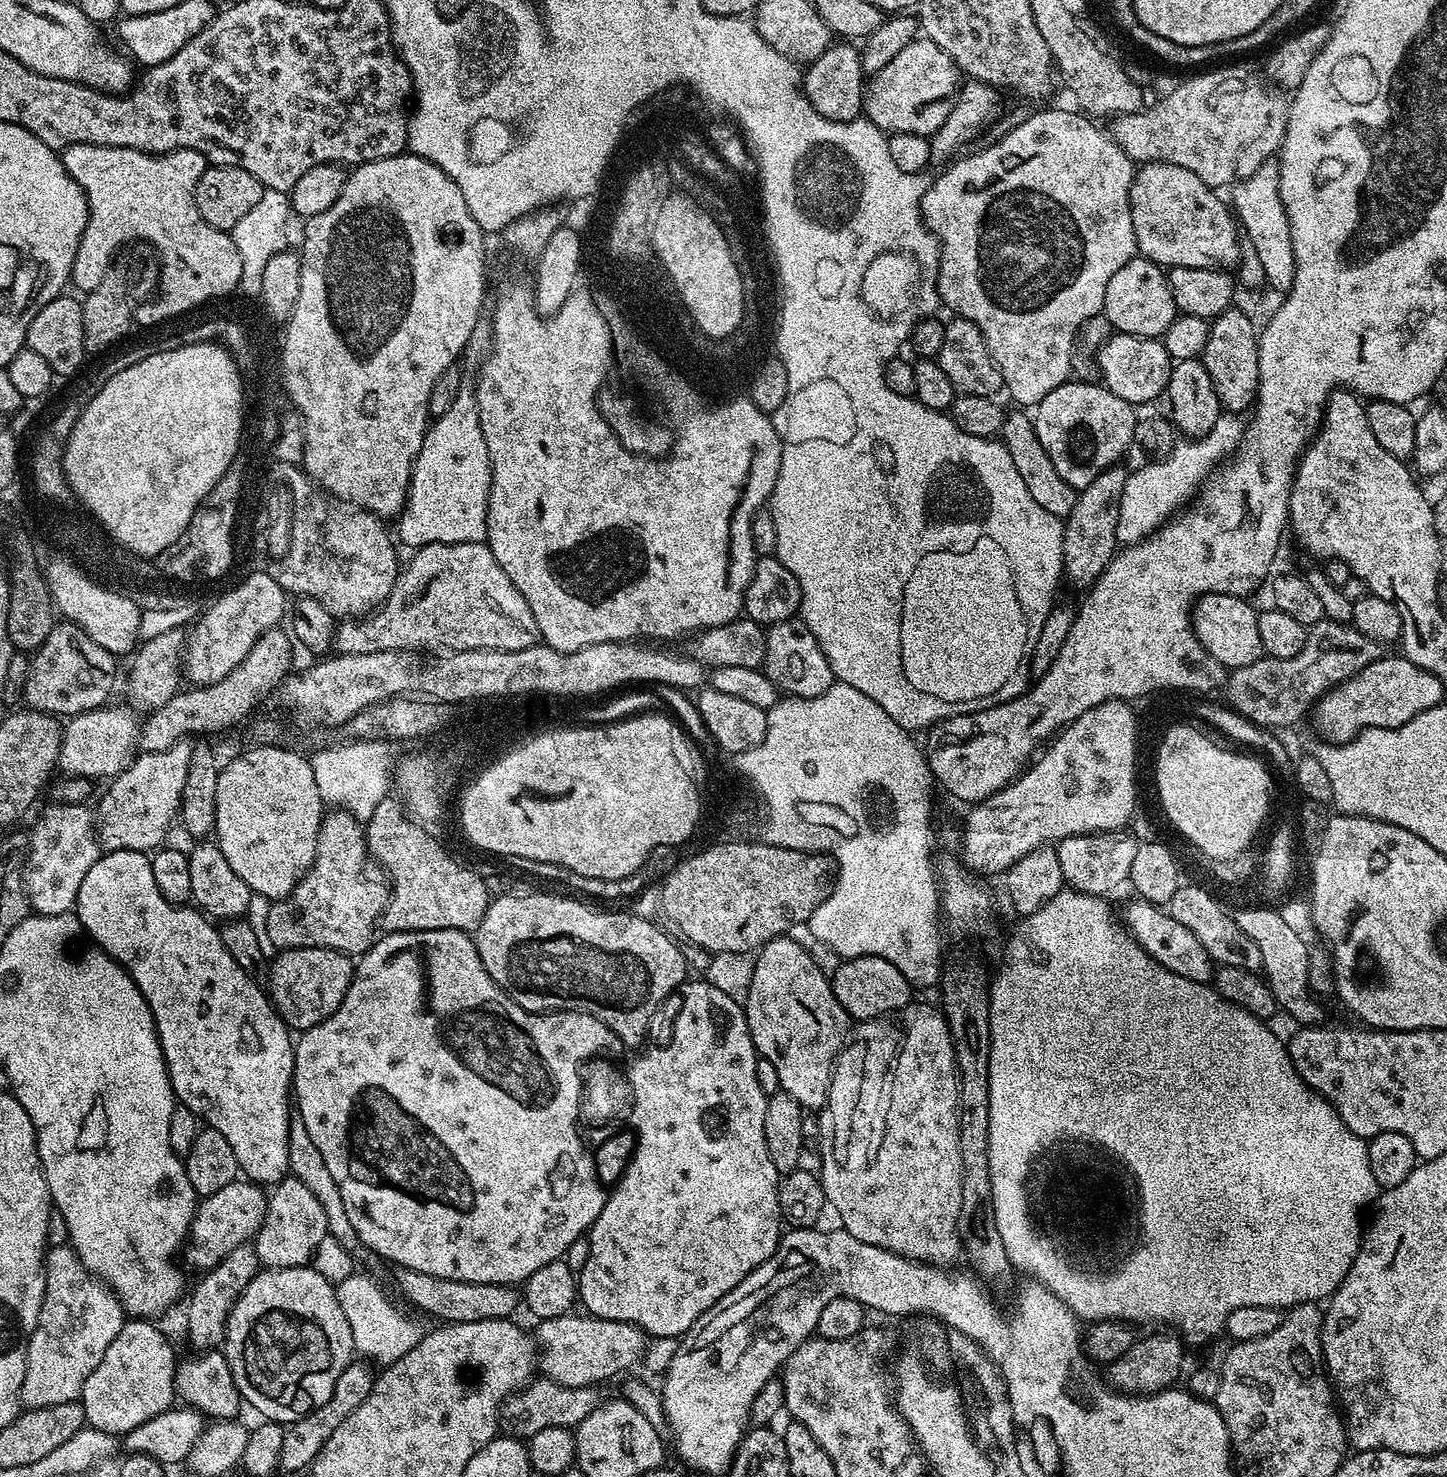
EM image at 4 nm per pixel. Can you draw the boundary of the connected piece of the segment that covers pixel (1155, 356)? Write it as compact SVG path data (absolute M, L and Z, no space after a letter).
M1113 334L1094 357L1098 376L1105 388L1133 406L1151 405L1158 394L1166 391L1172 373L1173 359L1164 348L1164 341L1151 336L1126 336Z

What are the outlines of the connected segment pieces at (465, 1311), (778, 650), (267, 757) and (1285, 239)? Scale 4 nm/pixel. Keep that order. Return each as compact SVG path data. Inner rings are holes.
M400 1268L396 1270L396 1282L405 1298L422 1311L440 1318L442 1322L461 1324L462 1322L474 1322L480 1320L509 1319L516 1308L519 1309L521 1295L515 1285L496 1283L462 1282L458 1279L438 1278L424 1272Z
M799 618L783 620L771 625L767 629L767 634L766 658L762 671L781 693L792 698L809 700L822 694L834 683L830 662L826 654L822 654L822 646L818 646L814 634L810 634L803 620Z
M277 746L255 747L250 749L249 752L242 753L241 756L234 757L228 765L225 763L220 769L214 840L219 845L222 854L226 856L226 861L230 862L231 869L242 878L243 882L246 882L246 886L249 887L250 892L258 896L265 896L269 902L275 902L287 898L294 891L296 885L299 884L301 878L304 877L305 872L312 867L312 863L316 857L316 839L320 833L320 822L326 804L318 794L318 782L314 782L312 762L307 755L299 756L298 753L291 752L288 748L276 748Z
M1272 157L1262 163L1254 174L1239 181L1234 187L1232 206L1235 217L1249 238L1249 245L1256 250L1264 267L1267 285L1287 292L1292 288L1296 263L1293 254L1293 239L1290 238L1289 218L1285 212L1280 192L1280 165Z

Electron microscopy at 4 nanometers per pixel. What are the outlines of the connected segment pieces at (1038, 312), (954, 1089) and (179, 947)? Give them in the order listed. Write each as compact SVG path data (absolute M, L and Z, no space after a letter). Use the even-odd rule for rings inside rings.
M1048 108L1045 112L1036 112L1033 116L1026 117L1017 128L1010 129L997 144L992 144L965 160L957 159L949 163L943 169L945 172L929 183L920 203L920 215L924 217L924 223L940 239L940 269L936 283L940 299L956 311L953 313L957 317L974 322L974 326L978 326L990 350L992 361L1002 374L1006 392L1009 392L1020 406L1040 404L1042 398L1050 394L1050 390L1069 379L1073 371L1072 354L1076 332L1092 316L1103 313L1106 286L1110 286L1110 278L1114 278L1114 274L1118 274L1118 270L1122 270L1122 266L1126 266L1126 262L1130 262L1138 252L1134 222L1130 214L1134 162L1112 141L1111 135L1105 129L1103 132L1102 129L1095 128L1092 125L1095 123L1087 115L1076 112L1067 112L1064 108Z
M909 1003L908 1007L889 1015L887 1018L865 1020L855 1025L846 1047L836 1058L832 1074L832 1085L828 1091L828 1103L820 1120L820 1144L824 1147L824 1161L818 1167L820 1181L824 1184L824 1194L829 1205L836 1207L840 1215L843 1231L870 1246L896 1252L908 1260L925 1264L948 1266L955 1256L962 1252L958 1214L962 1210L962 1154L958 1150L958 1118L960 1117L960 1077L956 1074L956 1055L952 1045L952 1035L948 1029L943 1011L928 1004Z
M118 850L117 852L105 851L100 859L90 866L86 878L82 878L82 886L76 895L75 915L80 917L80 927L89 937L92 936L97 945L107 952L113 960L132 975L132 981L138 986L138 990L146 998L146 1002L152 1011L152 1017L156 1023L156 1033L162 1046L164 1061L168 1064L168 1077L172 1083L172 1090L176 1093L177 1101L194 1113L207 1127L216 1128L230 1146L234 1146L234 1158L238 1158L238 1166L241 1173L251 1183L261 1186L275 1186L289 1175L288 1154L290 1151L290 1093L294 1088L294 1040L290 1035L290 1029L280 1018L271 999L266 995L265 989L259 988L257 981L244 972L242 966L234 960L223 944L221 929L204 912L192 906L177 906L170 904L162 890L158 890L158 882L154 882L154 870L152 861L145 853L131 852L130 850Z

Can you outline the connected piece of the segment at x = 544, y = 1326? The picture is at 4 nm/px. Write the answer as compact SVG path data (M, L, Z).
M569 1314L541 1320L535 1326L534 1339L538 1345L538 1368L547 1379L571 1388L591 1388L603 1385L603 1380L611 1378L615 1372L624 1372L627 1368L639 1365L650 1345L649 1337L640 1328L617 1320L602 1320L599 1316Z

